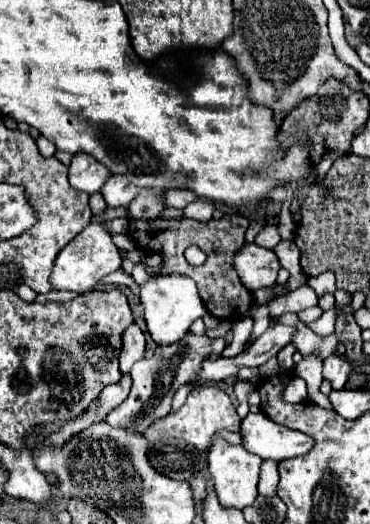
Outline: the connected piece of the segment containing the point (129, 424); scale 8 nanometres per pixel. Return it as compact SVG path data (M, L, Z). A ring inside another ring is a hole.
M189 335L171 347L157 347L149 359L141 359L133 365L131 377L133 387L129 397L107 415L107 423L113 427L127 427L131 431L145 431L155 419L161 419L169 413L173 393L187 381L195 377L199 371L201 359L213 353L211 339L207 335Z

